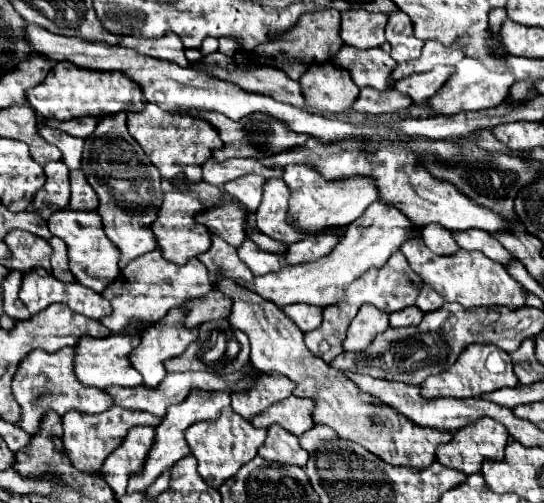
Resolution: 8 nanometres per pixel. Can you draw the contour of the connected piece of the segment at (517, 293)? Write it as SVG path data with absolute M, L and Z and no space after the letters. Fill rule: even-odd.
M408 239L406 243L402 243L400 251L406 255L410 267L424 279L424 283L430 285L436 293L440 293L444 301L450 301L450 303L454 301L464 307L492 307L492 305L504 305L508 309L524 307L528 291L508 275L502 263L488 259L480 251L460 249L450 257L440 257L440 255L434 255L424 245L422 239Z

